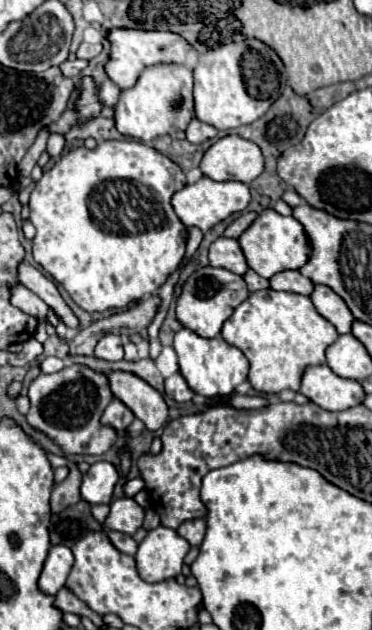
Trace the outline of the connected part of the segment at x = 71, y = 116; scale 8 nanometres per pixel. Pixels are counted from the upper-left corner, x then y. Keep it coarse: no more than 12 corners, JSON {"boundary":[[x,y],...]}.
{"boundary":[[73,91],[67,111],[47,127],[49,133],[67,133],[79,121],[73,101]]}

